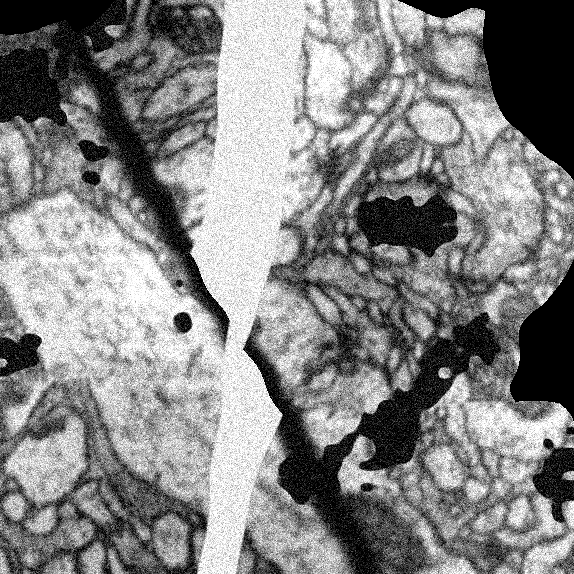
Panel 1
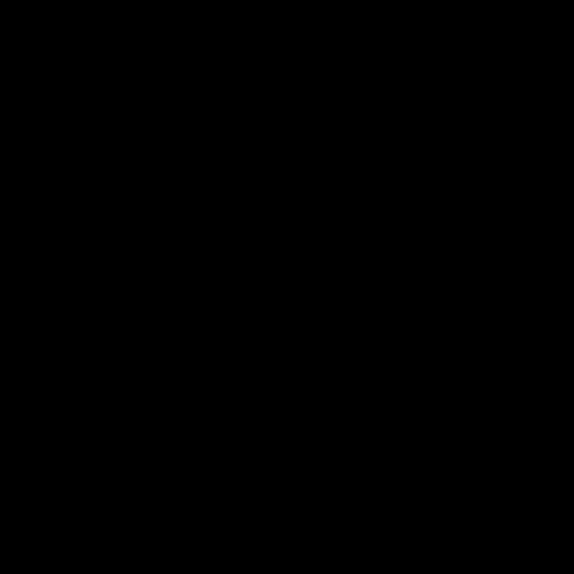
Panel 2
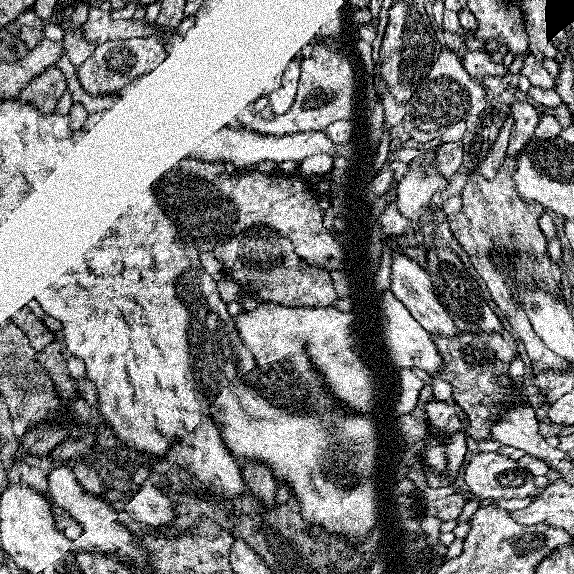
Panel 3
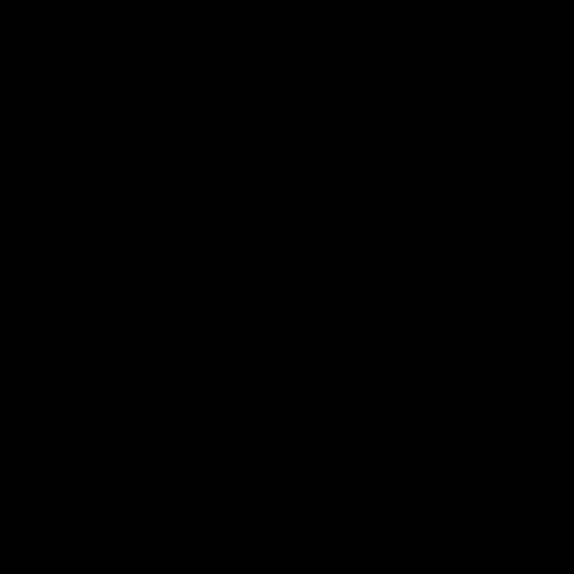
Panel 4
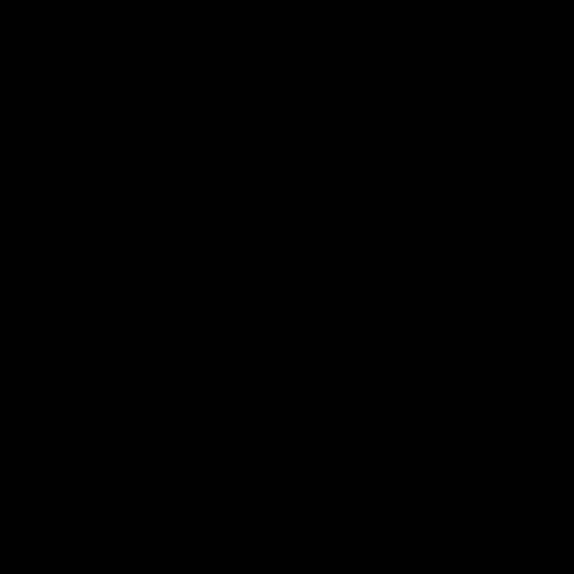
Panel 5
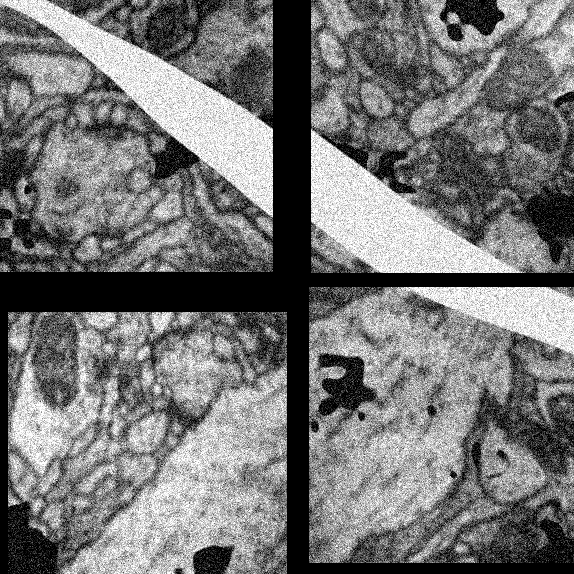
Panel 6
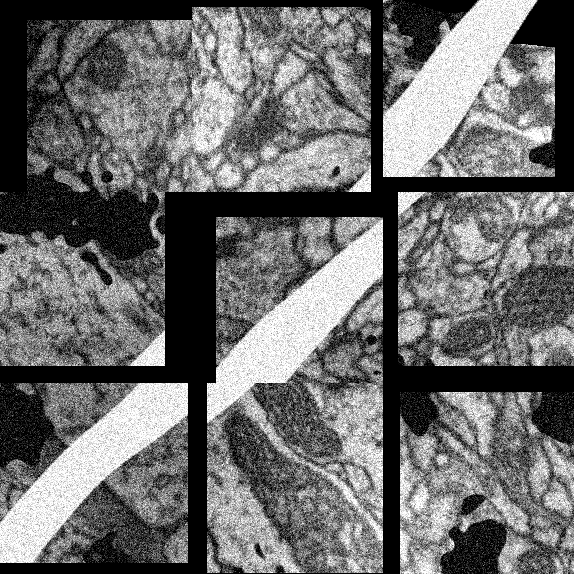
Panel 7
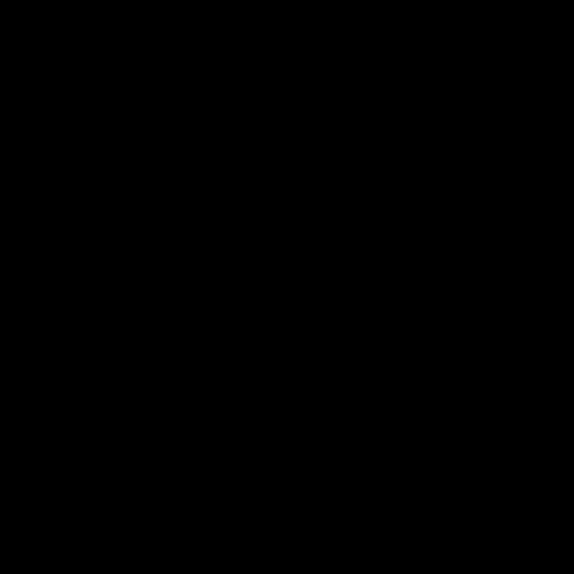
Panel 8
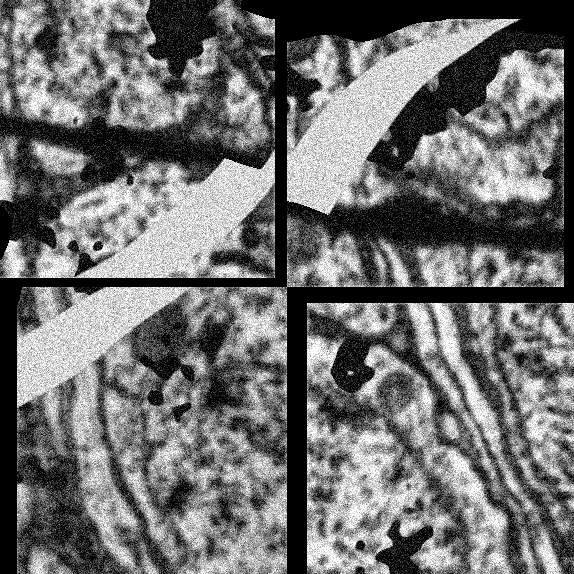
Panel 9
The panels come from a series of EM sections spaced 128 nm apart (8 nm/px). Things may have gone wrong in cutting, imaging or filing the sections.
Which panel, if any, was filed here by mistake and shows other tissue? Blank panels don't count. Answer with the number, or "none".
9

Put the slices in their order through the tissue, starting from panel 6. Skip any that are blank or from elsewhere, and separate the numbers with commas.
6, 1, 7, 3

